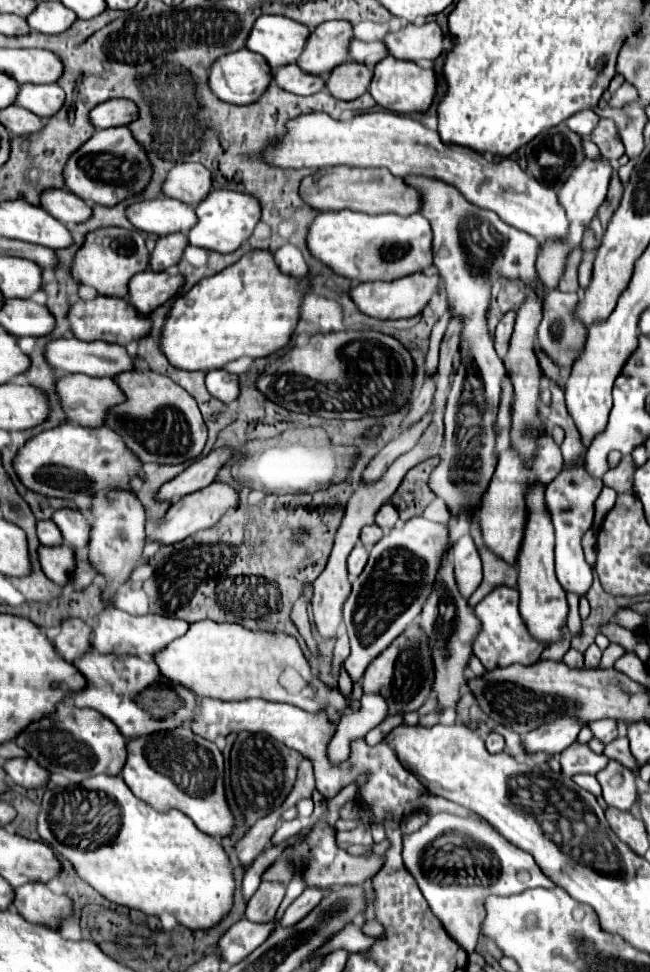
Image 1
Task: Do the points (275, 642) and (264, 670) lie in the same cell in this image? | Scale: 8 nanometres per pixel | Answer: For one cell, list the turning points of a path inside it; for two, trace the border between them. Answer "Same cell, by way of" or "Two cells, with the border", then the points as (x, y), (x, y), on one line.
Same cell, by way of (266, 656)

